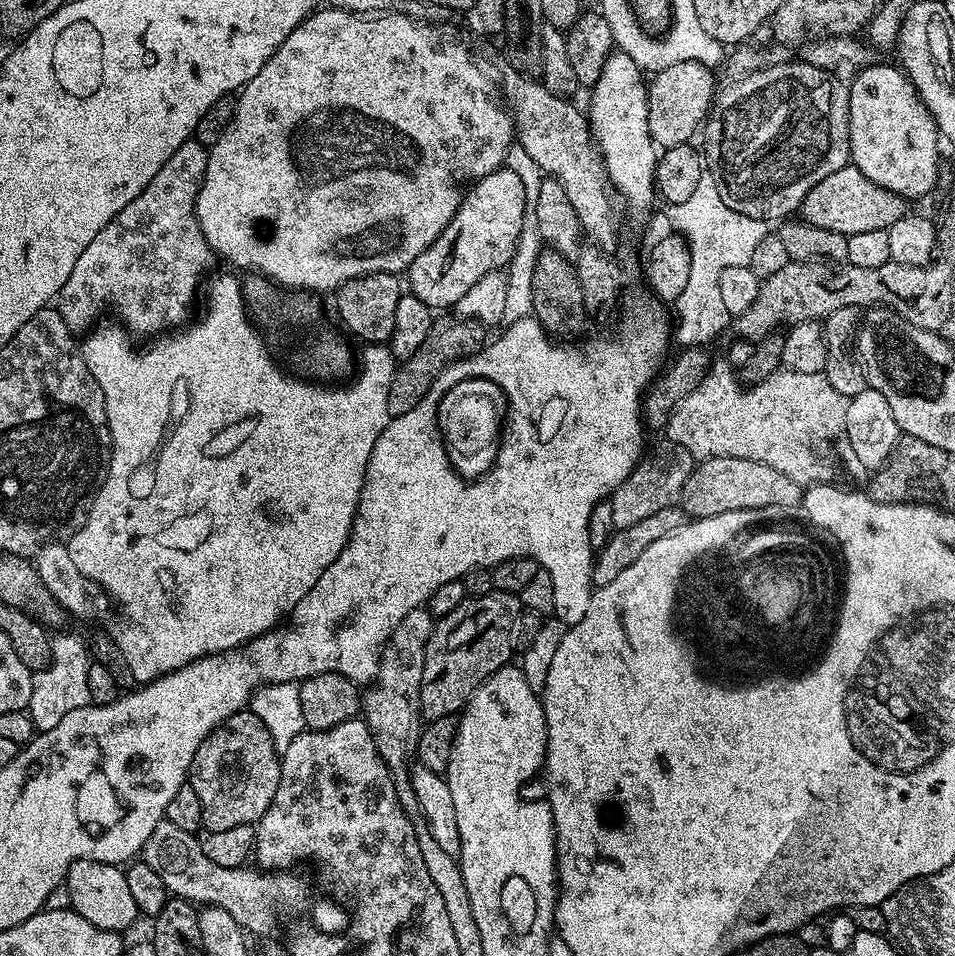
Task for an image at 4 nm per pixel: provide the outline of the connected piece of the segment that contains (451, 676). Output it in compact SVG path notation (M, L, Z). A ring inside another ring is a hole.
M493 590L490 594L465 598L462 606L433 623L422 666L420 714L425 721L456 716L482 681L498 669L509 667L511 660L508 659L514 656L510 629L521 610L517 593Z

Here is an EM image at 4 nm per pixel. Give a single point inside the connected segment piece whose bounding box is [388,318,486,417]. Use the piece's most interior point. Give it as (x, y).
(449, 340)

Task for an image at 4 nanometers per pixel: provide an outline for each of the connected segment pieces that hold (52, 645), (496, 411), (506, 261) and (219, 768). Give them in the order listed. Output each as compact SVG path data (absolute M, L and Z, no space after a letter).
M60 634L49 641L47 667L33 671L32 689L27 713L32 717L32 727L41 733L58 726L71 710L78 710L91 703L87 689L87 675L92 656L88 646L72 634Z
M479 378L456 380L453 385L453 388L452 385L445 387L444 397L438 406L436 425L440 427L440 437L444 439L444 449L457 472L465 478L479 478L496 461L498 441L502 435L502 393L494 382Z
M505 166L476 181L464 193L464 201L446 230L408 267L406 284L412 287L411 295L426 302L430 309L451 309L474 282L491 272L507 269L516 253L525 210L526 194L514 170Z
M250 710L235 712L226 723L215 728L198 746L188 771L187 783L191 784L198 802L202 802L202 825L207 831L230 830L234 826L255 825L266 814L270 802L280 785L280 758L272 735Z

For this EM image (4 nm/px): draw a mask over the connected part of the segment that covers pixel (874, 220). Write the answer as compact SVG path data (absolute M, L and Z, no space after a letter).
M849 166L830 174L830 178L822 178L818 186L811 188L799 206L798 216L810 226L851 234L862 230L885 230L887 225L898 222L900 216L909 215L909 212L909 201L886 192L882 186L869 184L856 167Z

